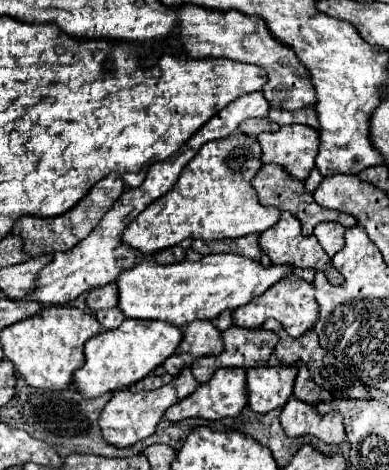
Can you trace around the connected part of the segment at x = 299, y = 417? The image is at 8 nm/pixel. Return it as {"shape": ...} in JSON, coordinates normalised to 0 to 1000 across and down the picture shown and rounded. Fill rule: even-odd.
{"shape":[[[746,847],[720,881],[720,902],[746,932],[771,923],[807,923],[833,940],[874,945],[884,936],[884,898],[874,877],[817,881],[802,860]]]}

